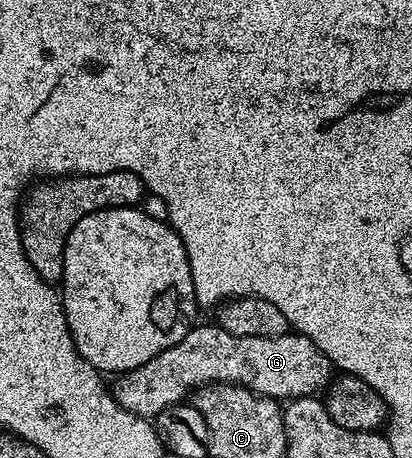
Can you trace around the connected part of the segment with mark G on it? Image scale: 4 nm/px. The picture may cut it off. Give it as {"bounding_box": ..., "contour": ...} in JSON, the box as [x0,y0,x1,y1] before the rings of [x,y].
{"bounding_box":[114,323,334,418],"contour":[[[197,323],[186,334],[186,338],[182,338],[182,342],[170,346],[170,350],[162,350],[162,354],[150,358],[150,362],[123,373],[117,379],[120,381],[117,382],[116,388],[114,386],[116,401],[134,414],[145,418],[155,418],[167,408],[177,407],[183,401],[180,399],[184,395],[185,399],[196,389],[209,384],[237,384],[260,396],[269,396],[271,400],[287,402],[303,396],[316,396],[323,393],[333,383],[334,361],[326,358],[326,354],[322,354],[322,350],[318,350],[318,346],[310,342],[310,338],[299,334],[239,336],[230,334],[230,330],[219,327],[215,323],[212,324]]]}

